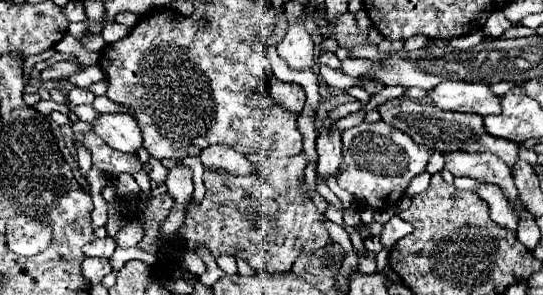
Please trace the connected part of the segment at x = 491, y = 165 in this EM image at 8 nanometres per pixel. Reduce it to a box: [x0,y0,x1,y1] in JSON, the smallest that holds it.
[445,151,525,211]

